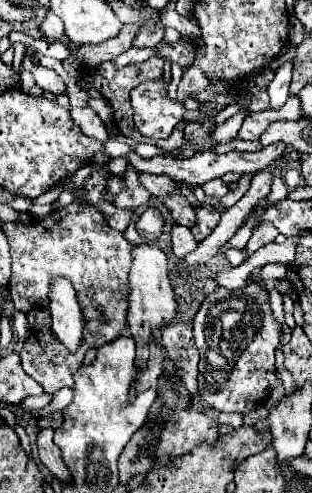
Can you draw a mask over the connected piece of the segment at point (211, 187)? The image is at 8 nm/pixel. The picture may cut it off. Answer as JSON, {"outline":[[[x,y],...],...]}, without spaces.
{"outline":[[[213,179],[213,181],[207,181],[201,185],[201,189],[205,191],[205,195],[215,195],[215,197],[221,197],[225,193],[229,193],[229,185],[223,183],[221,179]]]}

